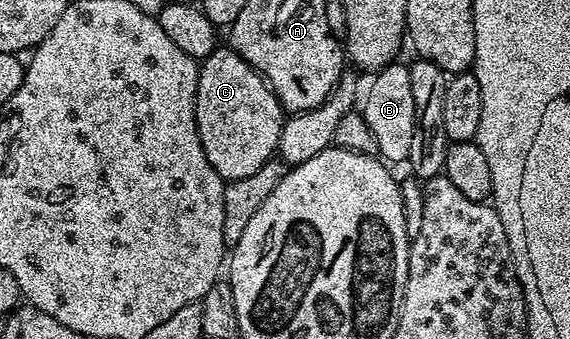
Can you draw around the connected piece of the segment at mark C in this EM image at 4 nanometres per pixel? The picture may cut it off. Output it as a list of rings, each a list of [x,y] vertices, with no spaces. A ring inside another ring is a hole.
[[[220,46],[208,59],[199,63],[195,120],[205,157],[209,157],[209,165],[217,169],[223,180],[250,177],[257,173],[257,169],[261,169],[261,165],[276,158],[284,118],[284,109],[279,104],[279,98],[271,92],[270,85],[236,51],[232,51],[230,46]]]

